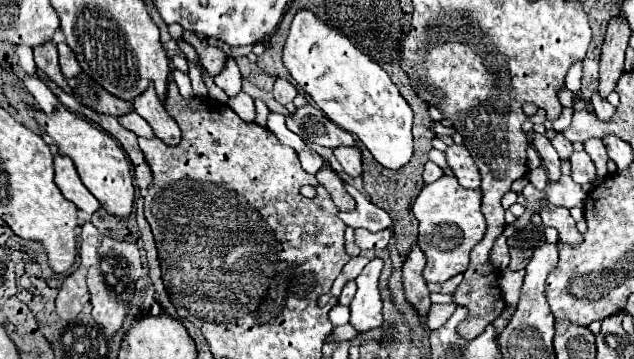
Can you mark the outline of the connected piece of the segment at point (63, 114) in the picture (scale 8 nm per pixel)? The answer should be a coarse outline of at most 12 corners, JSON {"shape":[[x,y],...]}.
{"shape":[[64,106],[30,108],[58,154],[118,218],[134,204],[130,162],[108,132]]}

